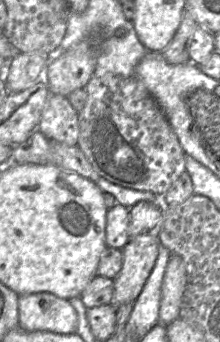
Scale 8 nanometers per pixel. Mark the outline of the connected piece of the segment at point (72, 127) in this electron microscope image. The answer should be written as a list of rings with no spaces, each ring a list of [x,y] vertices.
[[[50,94],[39,121],[39,130],[50,140],[65,145],[77,145],[79,136],[79,113],[72,107],[68,97]]]

